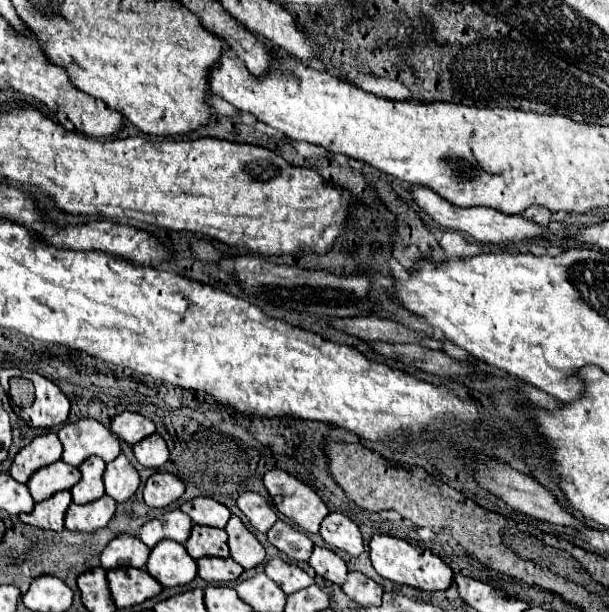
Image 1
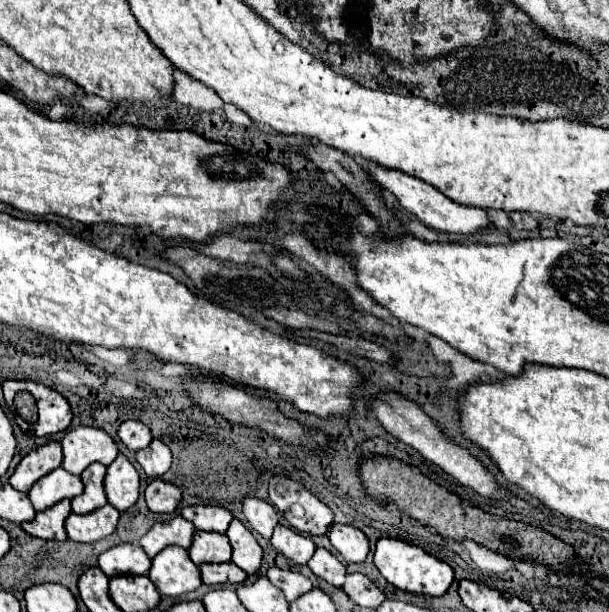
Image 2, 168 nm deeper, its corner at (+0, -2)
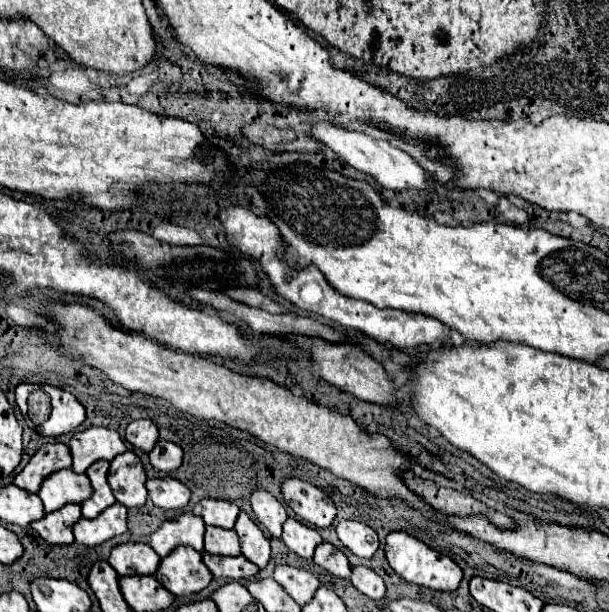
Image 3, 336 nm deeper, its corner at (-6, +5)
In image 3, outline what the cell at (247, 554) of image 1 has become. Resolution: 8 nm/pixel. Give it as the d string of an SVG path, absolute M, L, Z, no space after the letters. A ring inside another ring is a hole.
M241 512L237 518L237 524L235 524L235 530L241 540L243 556L247 560L251 560L253 564L257 564L259 568L265 568L269 562L269 556L271 556L271 548L269 548L269 540L261 532L261 528L245 512Z

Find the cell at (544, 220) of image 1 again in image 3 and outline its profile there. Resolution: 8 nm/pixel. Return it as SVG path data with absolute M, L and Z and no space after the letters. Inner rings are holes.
M499 196L499 204L495 206L497 212L511 224L527 224L527 212L519 206L515 206L513 202L509 202L505 196Z

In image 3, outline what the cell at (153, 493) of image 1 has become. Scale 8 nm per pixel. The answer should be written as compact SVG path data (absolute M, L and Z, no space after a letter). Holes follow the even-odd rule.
M171 476L147 480L145 486L147 486L149 498L153 500L153 504L163 508L163 510L185 508L189 498L191 498L191 490L185 484L181 484L179 480L171 478Z

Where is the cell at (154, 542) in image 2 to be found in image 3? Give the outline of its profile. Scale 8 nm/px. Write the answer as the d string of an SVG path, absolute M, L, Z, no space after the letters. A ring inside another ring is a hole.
M185 512L175 520L163 522L161 528L151 534L151 548L161 558L169 556L181 544L203 552L203 534L205 534L203 518L197 518L195 514Z

